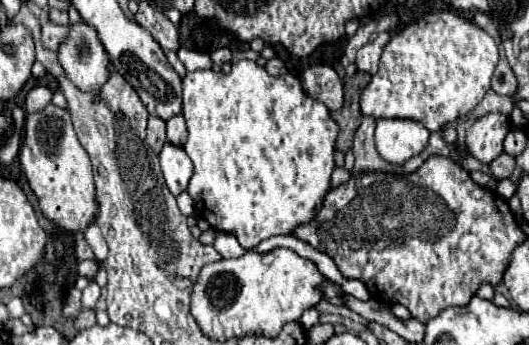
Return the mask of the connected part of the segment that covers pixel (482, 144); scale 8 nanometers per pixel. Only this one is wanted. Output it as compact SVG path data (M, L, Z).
M490 112L478 118L466 130L466 148L470 156L480 160L482 164L490 164L504 152L504 138L510 126L510 118L500 112Z

